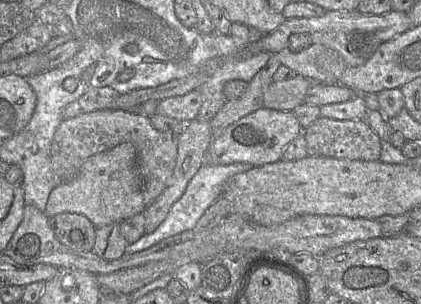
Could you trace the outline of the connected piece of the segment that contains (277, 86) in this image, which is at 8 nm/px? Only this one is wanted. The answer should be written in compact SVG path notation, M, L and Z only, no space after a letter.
M299 74L291 79L273 81L264 94L263 107L279 111L293 111L304 102L304 97L310 87L310 81Z

